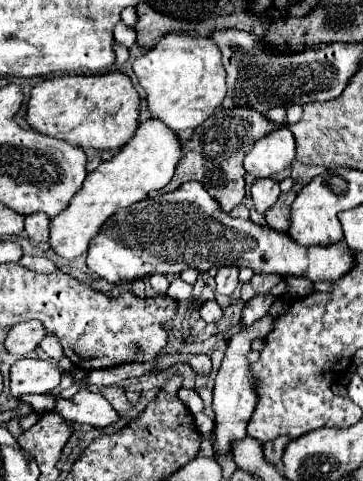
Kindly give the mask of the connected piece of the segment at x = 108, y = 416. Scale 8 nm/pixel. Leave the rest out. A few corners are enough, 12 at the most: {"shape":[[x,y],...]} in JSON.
{"shape":[[85,383],[71,399],[57,397],[67,421],[107,427],[119,419],[111,403]]}

